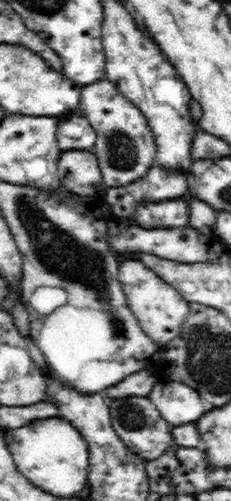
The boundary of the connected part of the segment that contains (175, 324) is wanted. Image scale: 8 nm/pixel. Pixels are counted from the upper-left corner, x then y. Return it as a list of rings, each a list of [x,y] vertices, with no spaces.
[[[127,261],[119,269],[119,282],[123,283],[123,292],[127,295],[127,303],[131,301],[133,311],[139,311],[139,324],[151,338],[159,345],[165,345],[168,341],[180,335],[182,323],[189,315],[189,302],[184,299],[182,293],[170,283],[165,282],[151,268],[145,267],[138,261]]]

